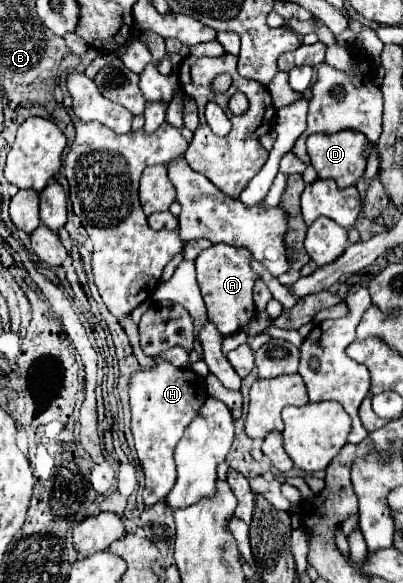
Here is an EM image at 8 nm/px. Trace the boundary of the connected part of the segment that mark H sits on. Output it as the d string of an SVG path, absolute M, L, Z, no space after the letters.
M155 356L153 360L155 360L153 368L149 370L139 368L137 372L131 374L131 382L129 382L131 432L133 432L139 462L145 472L143 500L149 506L161 502L175 486L175 478L177 478L175 460L173 460L175 446L181 440L185 428L191 424L193 416L197 416L197 410L207 400L205 382L193 370L177 368L159 356Z

